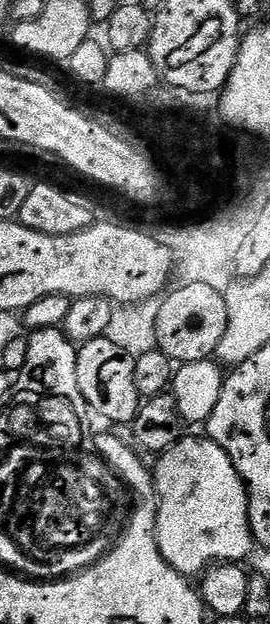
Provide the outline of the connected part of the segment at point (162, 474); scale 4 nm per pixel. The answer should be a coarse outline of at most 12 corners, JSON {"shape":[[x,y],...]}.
{"shape":[[207,435],[159,454],[154,539],[192,579],[247,562],[252,507]]}

